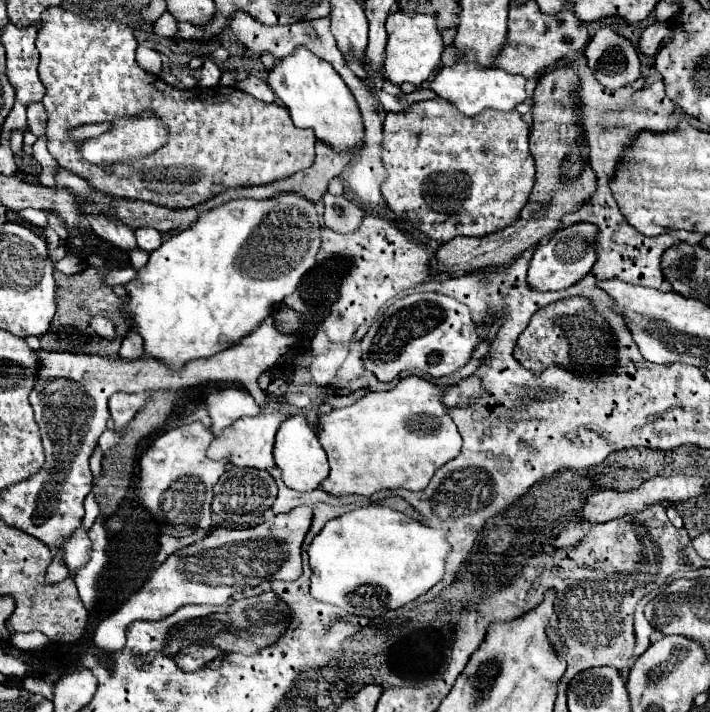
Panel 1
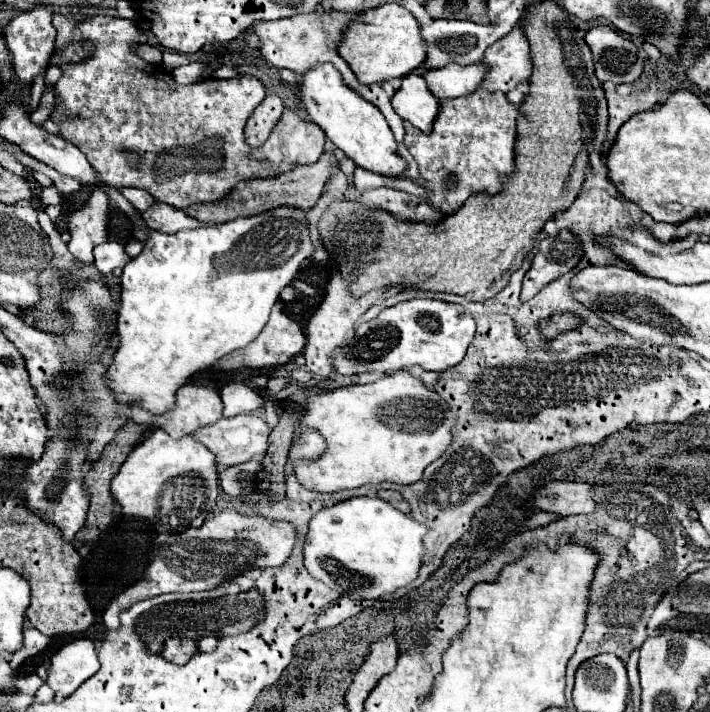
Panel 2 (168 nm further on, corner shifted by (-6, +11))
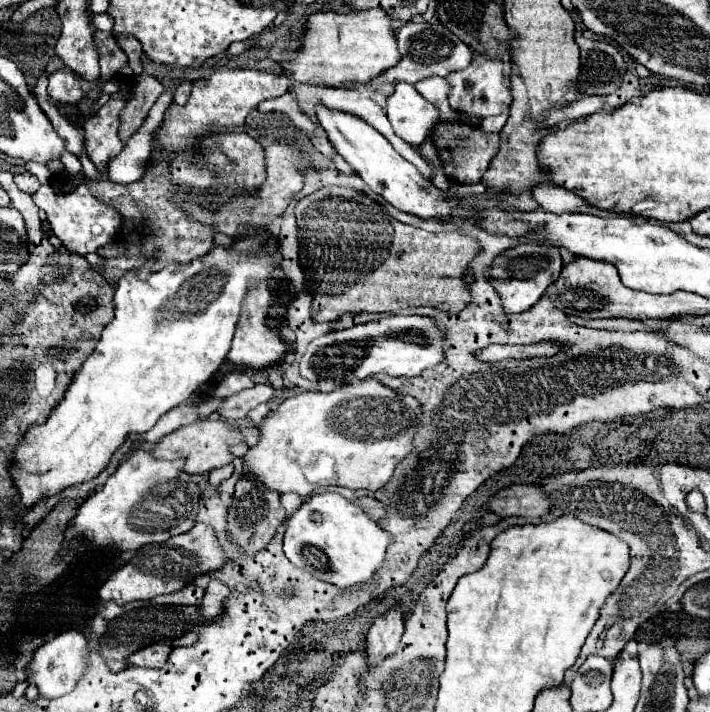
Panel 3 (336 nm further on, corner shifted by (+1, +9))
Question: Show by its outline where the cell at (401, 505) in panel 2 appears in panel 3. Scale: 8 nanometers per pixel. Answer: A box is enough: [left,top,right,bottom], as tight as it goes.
[357,498,385,522]

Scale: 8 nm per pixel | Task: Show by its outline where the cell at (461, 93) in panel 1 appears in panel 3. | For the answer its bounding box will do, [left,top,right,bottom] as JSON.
[415,78,459,122]

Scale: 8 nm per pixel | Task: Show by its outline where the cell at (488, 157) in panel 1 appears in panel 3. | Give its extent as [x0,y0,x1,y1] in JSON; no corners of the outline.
[431,122,499,184]

